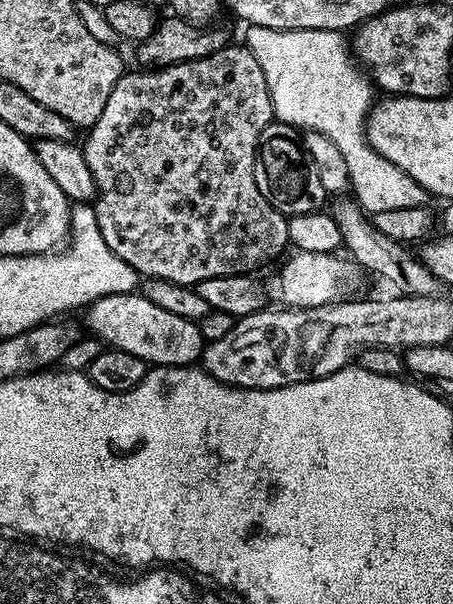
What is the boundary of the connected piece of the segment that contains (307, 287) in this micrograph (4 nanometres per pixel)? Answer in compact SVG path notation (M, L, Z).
M296 251L267 282L267 294L275 300L274 303L284 307L316 308L321 305L342 303L350 299L361 286L363 270L359 265L345 256L334 253L311 254L308 251Z

